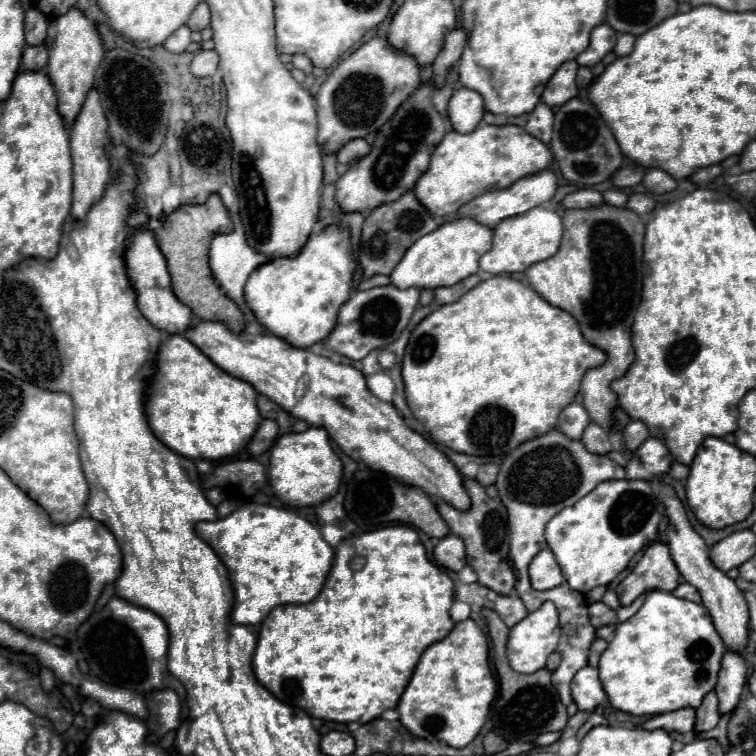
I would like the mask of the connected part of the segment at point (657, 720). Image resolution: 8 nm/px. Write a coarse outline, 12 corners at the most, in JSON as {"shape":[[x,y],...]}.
{"shape":[[692,707],[662,713],[646,721],[644,729],[694,731]]}

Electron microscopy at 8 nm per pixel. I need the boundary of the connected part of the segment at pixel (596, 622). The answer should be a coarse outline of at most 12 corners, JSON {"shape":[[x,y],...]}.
{"shape":[[602,601],[588,607],[594,627],[616,625],[616,611]]}

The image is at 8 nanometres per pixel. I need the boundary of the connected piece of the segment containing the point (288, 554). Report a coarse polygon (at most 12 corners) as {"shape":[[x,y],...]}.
{"shape":[[248,503],[196,531],[236,593],[232,621],[312,601],[334,561],[320,527]]}

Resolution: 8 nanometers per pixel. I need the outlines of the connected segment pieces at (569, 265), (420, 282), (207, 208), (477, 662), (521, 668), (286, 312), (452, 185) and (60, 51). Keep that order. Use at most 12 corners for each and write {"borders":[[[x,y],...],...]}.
{"borders":[[[566,209],[560,251],[530,287],[568,311],[606,363],[584,407],[614,431],[610,383],[634,361],[644,219]],[[448,219],[408,247],[392,285],[456,285],[478,273],[494,231]],[[218,195],[156,229],[174,295],[202,321],[244,331],[208,265],[232,221]],[[476,621],[430,645],[382,717],[466,747],[496,681]],[[552,601],[510,629],[508,659],[518,673],[546,665],[560,639]],[[348,229],[254,269],[258,321],[310,347],[336,327],[356,261]],[[518,125],[446,133],[414,189],[434,217],[548,169]],[[76,7],[50,23],[46,73],[70,127],[106,55]]]}

